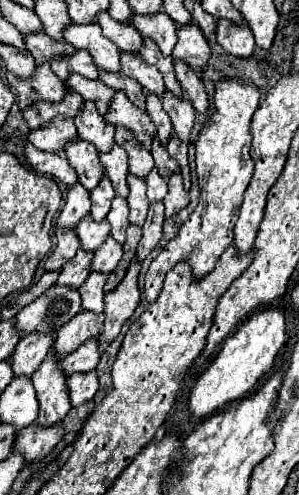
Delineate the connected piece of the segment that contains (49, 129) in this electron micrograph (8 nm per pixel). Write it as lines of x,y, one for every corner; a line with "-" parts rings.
54,119
50,125
38,131
32,131
28,139
38,149
44,149
50,153
64,153
66,143
78,139
78,133
72,119

